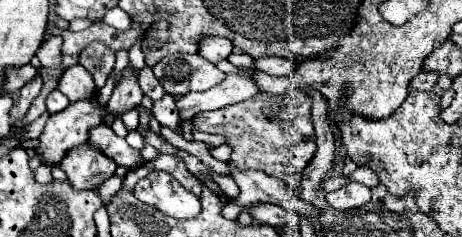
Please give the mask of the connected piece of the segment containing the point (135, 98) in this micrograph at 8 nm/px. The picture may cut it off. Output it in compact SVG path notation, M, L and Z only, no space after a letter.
M124 69L122 81L114 89L110 101L108 101L108 117L118 119L126 111L132 111L140 105L142 101L142 91L138 87L138 75L132 75L130 69Z

